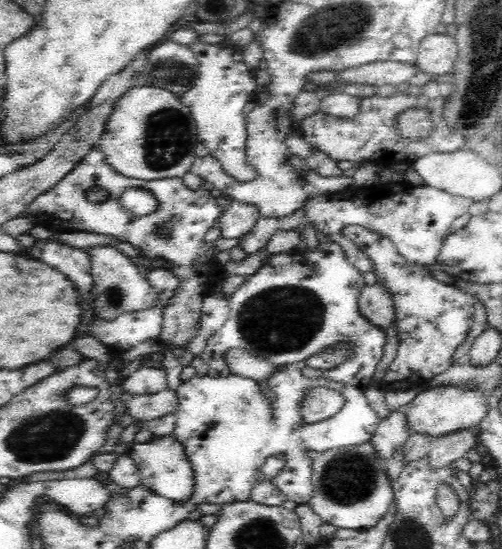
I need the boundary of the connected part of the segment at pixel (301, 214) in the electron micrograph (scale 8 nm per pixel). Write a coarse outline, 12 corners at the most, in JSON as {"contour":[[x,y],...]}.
{"contour":[[404,181],[306,199],[237,239],[254,254],[280,230],[324,232],[358,272],[348,225],[432,266],[474,199]]}

